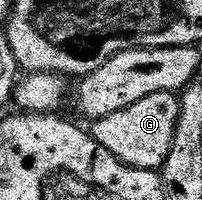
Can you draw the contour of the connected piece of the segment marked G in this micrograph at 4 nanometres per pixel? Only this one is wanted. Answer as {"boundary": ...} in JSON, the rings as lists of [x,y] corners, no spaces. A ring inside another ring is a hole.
{"boundary":[[[151,93],[151,97],[143,97],[143,101],[135,101],[135,105],[119,109],[119,113],[96,120],[91,134],[99,145],[103,145],[103,149],[107,149],[107,153],[119,157],[119,161],[135,169],[160,172],[167,153],[171,153],[171,141],[175,141],[180,104],[180,98],[174,93]]]}

